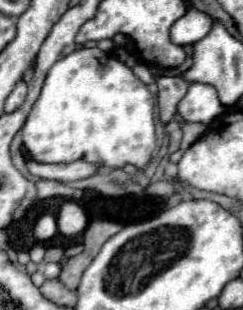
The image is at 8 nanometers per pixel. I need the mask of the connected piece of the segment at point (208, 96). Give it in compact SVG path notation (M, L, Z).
M190 83L188 93L178 103L178 113L190 123L210 125L222 111L224 107L218 101L216 89L206 83Z

